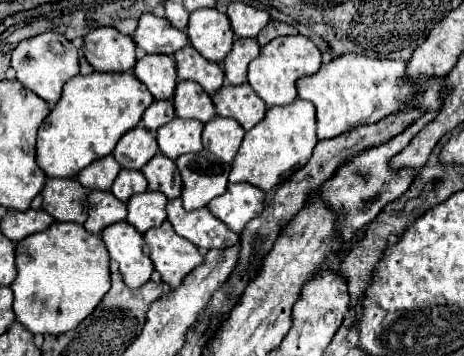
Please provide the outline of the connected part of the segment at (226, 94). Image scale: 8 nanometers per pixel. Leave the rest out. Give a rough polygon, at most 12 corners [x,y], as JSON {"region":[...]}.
{"region":[[248,82],[222,86],[212,102],[220,116],[244,130],[266,114]]}

